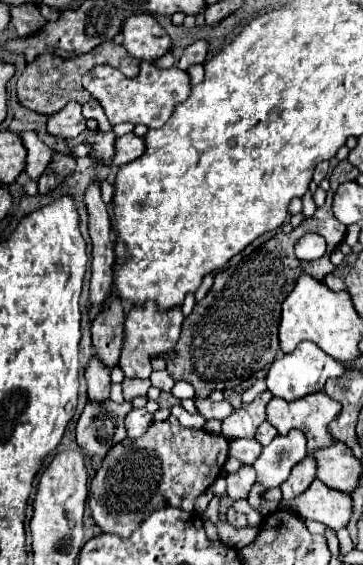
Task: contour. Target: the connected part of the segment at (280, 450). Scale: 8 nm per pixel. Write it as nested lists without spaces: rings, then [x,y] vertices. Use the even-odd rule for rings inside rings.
[[[291,429],[287,435],[277,435],[269,445],[263,447],[259,459],[253,463],[257,471],[257,483],[265,489],[281,485],[293,465],[307,457],[305,437],[301,431]]]

